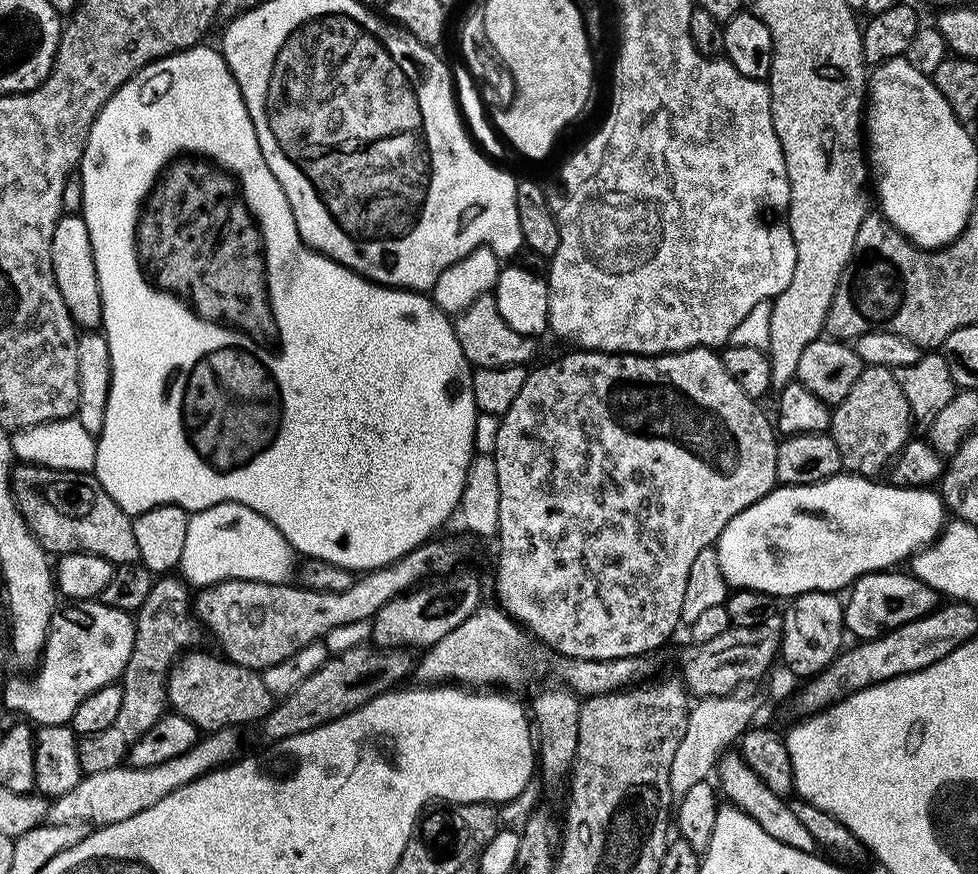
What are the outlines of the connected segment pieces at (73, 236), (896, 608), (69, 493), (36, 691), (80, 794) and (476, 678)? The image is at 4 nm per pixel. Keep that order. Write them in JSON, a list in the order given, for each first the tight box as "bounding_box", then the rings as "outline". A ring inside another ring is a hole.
[{"bounding_box":[52,214,102,329],"outline":[[[64,214],[57,220],[52,239],[52,265],[54,266],[54,278],[58,282],[58,290],[66,302],[68,311],[72,314],[72,319],[81,329],[99,329],[102,324],[100,287],[92,257],[90,230],[86,226],[83,215]]]},{"bounding_box":[844,570,938,638],"outline":[[[885,570],[867,572],[850,585],[844,604],[844,626],[856,638],[875,638],[882,630],[901,628],[904,624],[928,616],[938,606],[938,593],[922,582],[911,571]]]},{"bounding_box":[12,463,140,566],"outline":[[[17,463],[12,470],[12,493],[28,529],[49,554],[88,552],[106,558],[114,566],[135,564],[140,559],[134,542],[132,520],[91,475],[64,472],[60,468]]]},{"bounding_box":[24,600,136,726],"outline":[[[81,600],[64,607],[52,617],[44,654],[35,673],[36,688],[30,689],[24,700],[24,712],[29,716],[25,717],[36,726],[67,725],[90,693],[117,683],[125,675],[132,656],[136,626],[129,613],[96,600]]]},{"bounding_box":[46,760,188,826],"outline":[[[167,760],[158,766],[133,768],[131,766],[113,766],[101,772],[89,772],[78,782],[74,790],[55,797],[49,803],[46,817],[49,824],[78,823],[87,821],[92,826],[103,826],[122,822],[142,814],[168,794],[186,783],[188,770],[182,760]],[[185,775],[185,776],[184,776]],[[184,776],[184,777],[182,777]]]},{"bounding_box":[414,606,552,686],"outline":[[[481,606],[473,616],[466,618],[466,622],[462,622],[462,626],[450,630],[442,642],[427,649],[421,655],[424,656],[421,660],[419,657],[414,668],[415,679],[420,679],[417,681],[424,686],[504,686],[500,684],[528,684],[536,675],[546,675],[552,668],[552,660],[547,656],[549,653],[533,643],[527,635],[516,636],[516,631],[517,625],[499,607]]]}]

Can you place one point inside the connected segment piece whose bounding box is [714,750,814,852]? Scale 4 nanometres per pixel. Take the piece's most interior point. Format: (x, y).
(744, 789)

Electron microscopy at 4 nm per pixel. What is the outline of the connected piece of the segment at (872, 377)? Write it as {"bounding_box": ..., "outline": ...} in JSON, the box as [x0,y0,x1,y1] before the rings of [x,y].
{"bounding_box":[828,367,910,472],"outline":[[[861,367],[854,386],[829,415],[828,435],[838,447],[841,467],[845,471],[856,472],[872,454],[899,453],[910,439],[908,420],[908,403],[898,386],[895,371],[891,368]]]}

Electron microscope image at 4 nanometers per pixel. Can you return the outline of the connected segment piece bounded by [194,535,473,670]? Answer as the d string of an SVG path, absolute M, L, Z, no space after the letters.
M463 535L452 536L449 540L433 538L426 544L421 544L410 554L406 554L401 560L395 560L393 564L387 564L384 568L374 568L371 572L365 572L350 586L349 589L341 592L321 591L315 587L292 588L291 583L267 584L261 580L223 580L220 584L210 584L203 589L204 592L194 600L194 611L199 623L204 624L212 631L214 639L220 643L219 651L227 659L247 668L263 670L284 660L290 659L296 652L302 650L307 644L319 641L324 638L327 632L340 628L343 624L360 624L371 621L373 616L386 606L396 596L402 596L411 592L421 582L429 578L439 577L441 574L451 573L459 569L460 564L472 552L473 541Z

